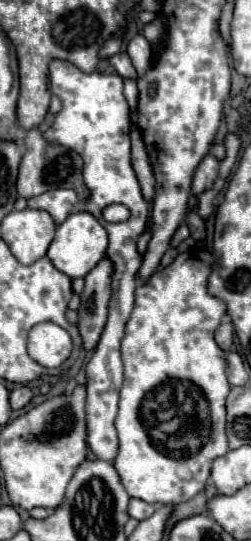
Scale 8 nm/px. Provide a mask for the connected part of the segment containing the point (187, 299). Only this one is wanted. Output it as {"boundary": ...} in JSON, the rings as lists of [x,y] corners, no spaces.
{"boundary":[[[206,249],[180,253],[168,267],[156,271],[134,291],[134,309],[126,323],[120,347],[124,383],[116,417],[120,451],[114,467],[128,495],[146,503],[176,505],[192,499],[204,489],[212,461],[228,451],[224,405],[230,383],[226,379],[226,353],[214,341],[214,331],[226,313],[226,305],[206,291],[212,261],[214,257]]]}

